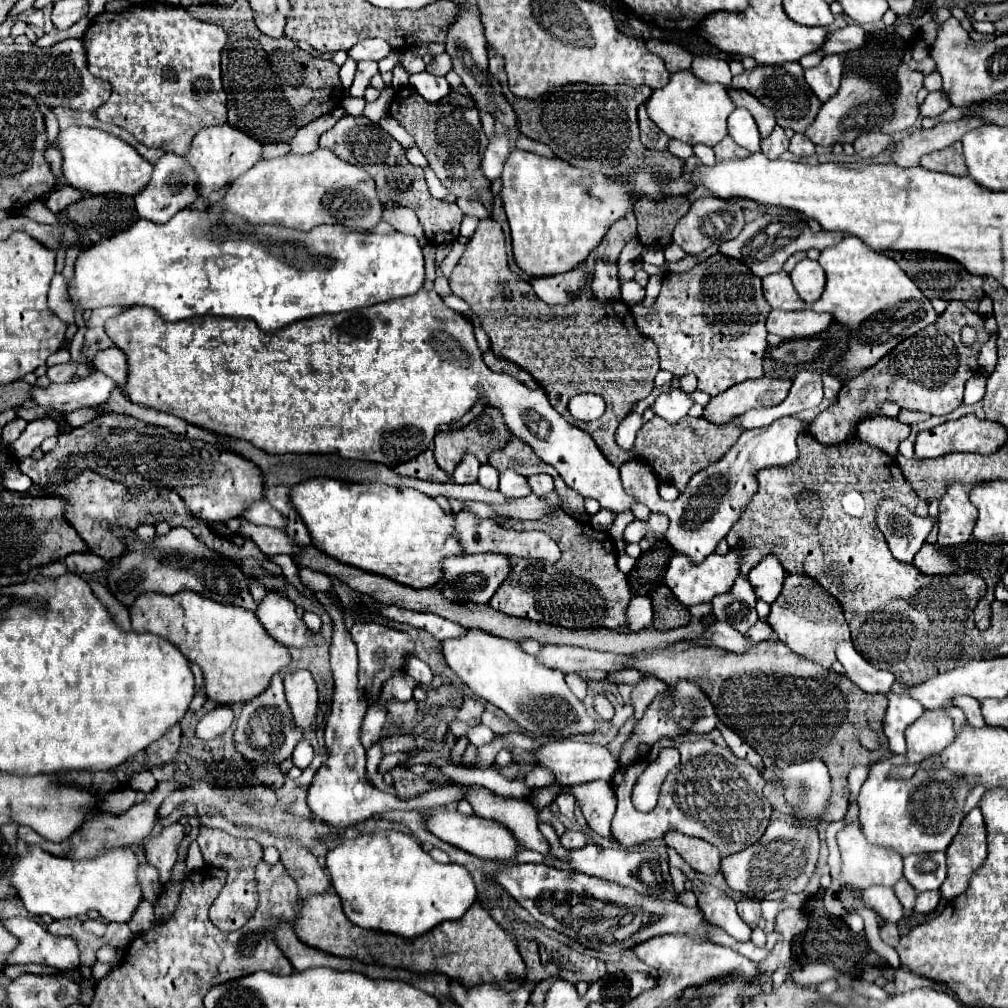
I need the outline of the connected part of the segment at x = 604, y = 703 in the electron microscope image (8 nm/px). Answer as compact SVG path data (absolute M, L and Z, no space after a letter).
M601 693L595 695L593 705L595 705L595 711L599 713L599 717L601 717L603 721L611 721L611 719L613 719L613 705L607 701L605 695L601 695Z

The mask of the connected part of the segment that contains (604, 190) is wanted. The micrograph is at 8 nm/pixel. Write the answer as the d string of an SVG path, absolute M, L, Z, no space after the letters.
M513 149L503 165L501 181L503 181L501 201L511 229L513 257L529 277L543 277L543 275L557 275L557 273L571 271L579 263L583 263L587 255L601 243L611 223L623 219L629 211L633 211L635 203L641 197L649 197L653 201L657 201L659 197L665 197L665 187L673 179L665 171L653 169L653 167L631 167L623 175L609 177L599 171L575 167L557 157L549 159L531 151Z

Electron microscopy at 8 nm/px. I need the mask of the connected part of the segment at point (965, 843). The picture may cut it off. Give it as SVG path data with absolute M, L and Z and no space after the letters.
M975 807L965 815L959 833L947 849L947 879L941 885L941 895L945 899L955 899L961 895L973 877L973 873L987 859L987 831L981 811Z

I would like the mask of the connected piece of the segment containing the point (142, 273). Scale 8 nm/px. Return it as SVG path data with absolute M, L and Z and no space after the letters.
M219 205L205 211L183 209L167 223L159 225L139 219L131 229L101 239L79 253L69 297L83 309L145 305L153 307L167 321L199 315L247 317L253 319L261 331L273 333L307 317L369 307L379 301L413 295L423 287L423 251L417 237L403 235L385 221L379 221L373 231L353 231L345 225L321 225L303 233L285 227L249 229L243 227L243 219L237 215L221 213Z

